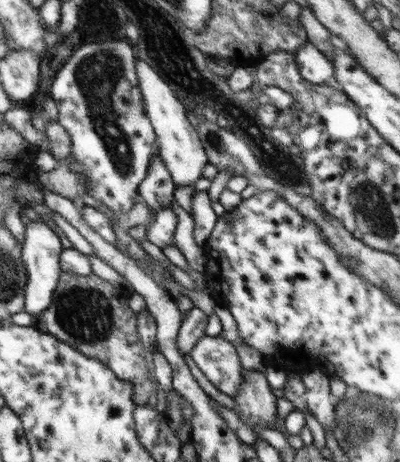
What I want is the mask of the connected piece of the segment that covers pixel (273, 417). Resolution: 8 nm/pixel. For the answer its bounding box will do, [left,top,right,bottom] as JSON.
[235,371,277,429]

